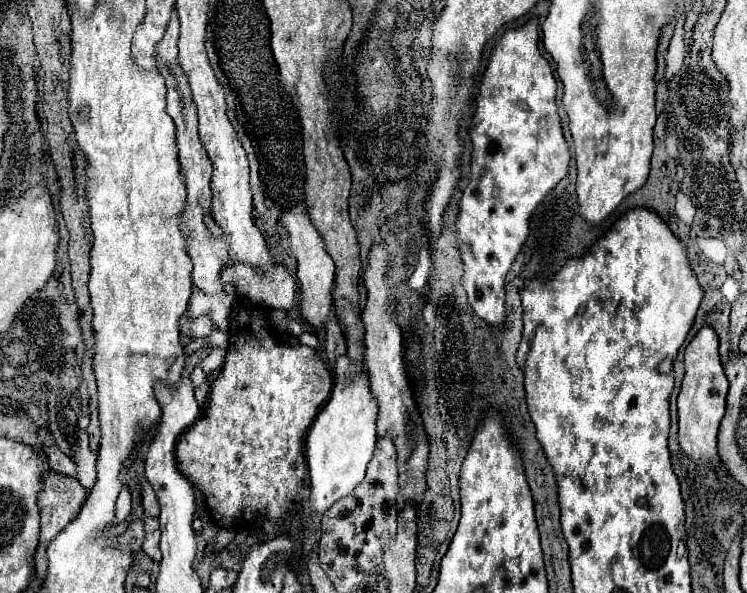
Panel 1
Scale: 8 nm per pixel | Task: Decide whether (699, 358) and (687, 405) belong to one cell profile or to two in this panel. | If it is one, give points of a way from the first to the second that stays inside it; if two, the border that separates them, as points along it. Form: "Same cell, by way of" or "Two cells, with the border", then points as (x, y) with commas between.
Same cell, by way of (693, 382)

